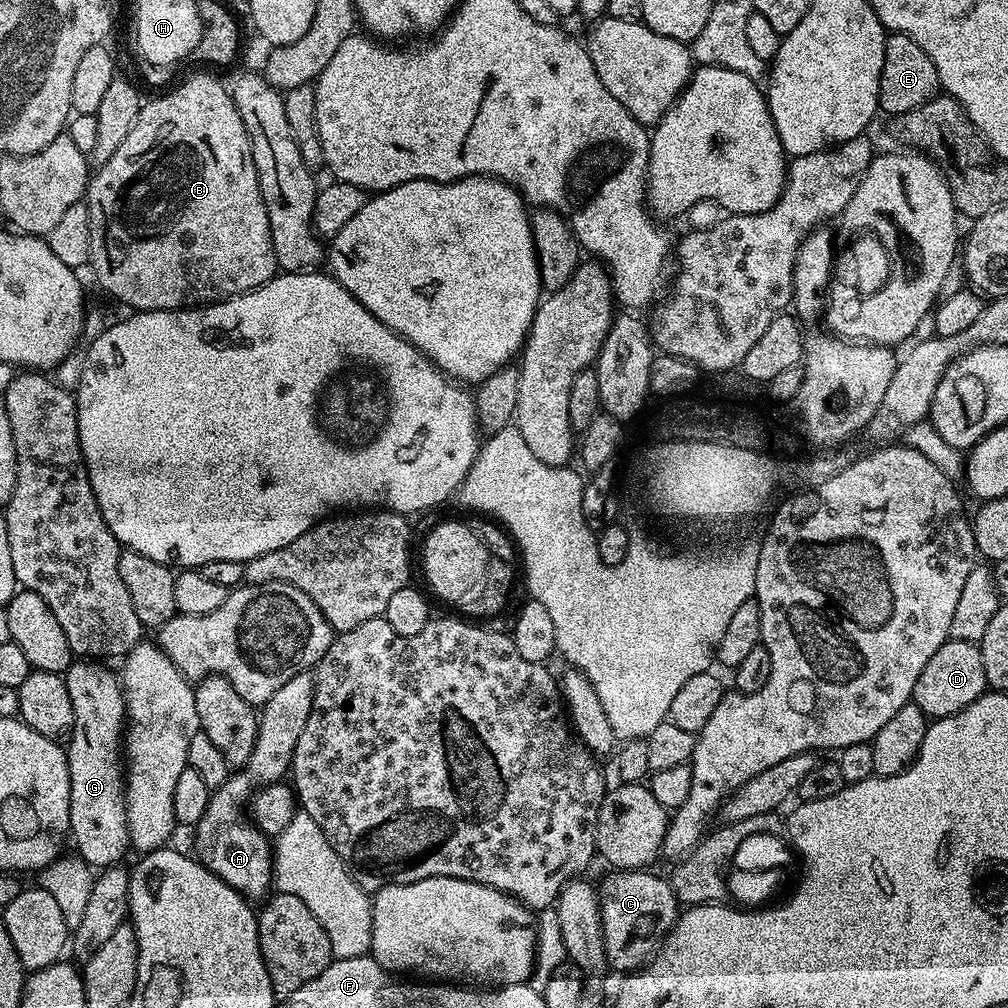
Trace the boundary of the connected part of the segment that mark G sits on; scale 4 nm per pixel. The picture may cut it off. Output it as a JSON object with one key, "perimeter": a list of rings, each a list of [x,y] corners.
{"perimeter":[[[76,660],[64,673],[74,707],[74,726],[65,756],[70,774],[70,828],[77,855],[92,868],[113,867],[129,851],[129,824],[126,818],[123,733],[127,712],[119,677],[96,660]]]}

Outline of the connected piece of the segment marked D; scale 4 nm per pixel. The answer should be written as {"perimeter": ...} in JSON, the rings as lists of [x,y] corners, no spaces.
{"perimeter":[[[949,638],[942,646],[938,646],[938,650],[934,650],[930,662],[926,662],[922,674],[918,674],[918,682],[914,682],[911,703],[917,704],[925,716],[939,718],[970,706],[970,702],[984,695],[987,688],[988,679],[982,666],[979,643]]]}

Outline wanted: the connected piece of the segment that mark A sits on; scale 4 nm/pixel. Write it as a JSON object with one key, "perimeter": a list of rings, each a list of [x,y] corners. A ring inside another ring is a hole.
{"perimeter":[[[299,672],[286,686],[274,690],[274,694],[258,712],[260,725],[254,742],[254,750],[243,768],[233,771],[222,787],[213,791],[206,806],[206,814],[194,825],[196,849],[194,855],[205,864],[222,882],[249,901],[263,901],[273,887],[273,845],[251,819],[246,818],[246,809],[254,793],[266,784],[285,779],[292,766],[294,746],[298,746],[298,734],[306,726],[310,706],[314,702],[314,682],[308,672]],[[245,816],[245,820],[244,820]]]}

